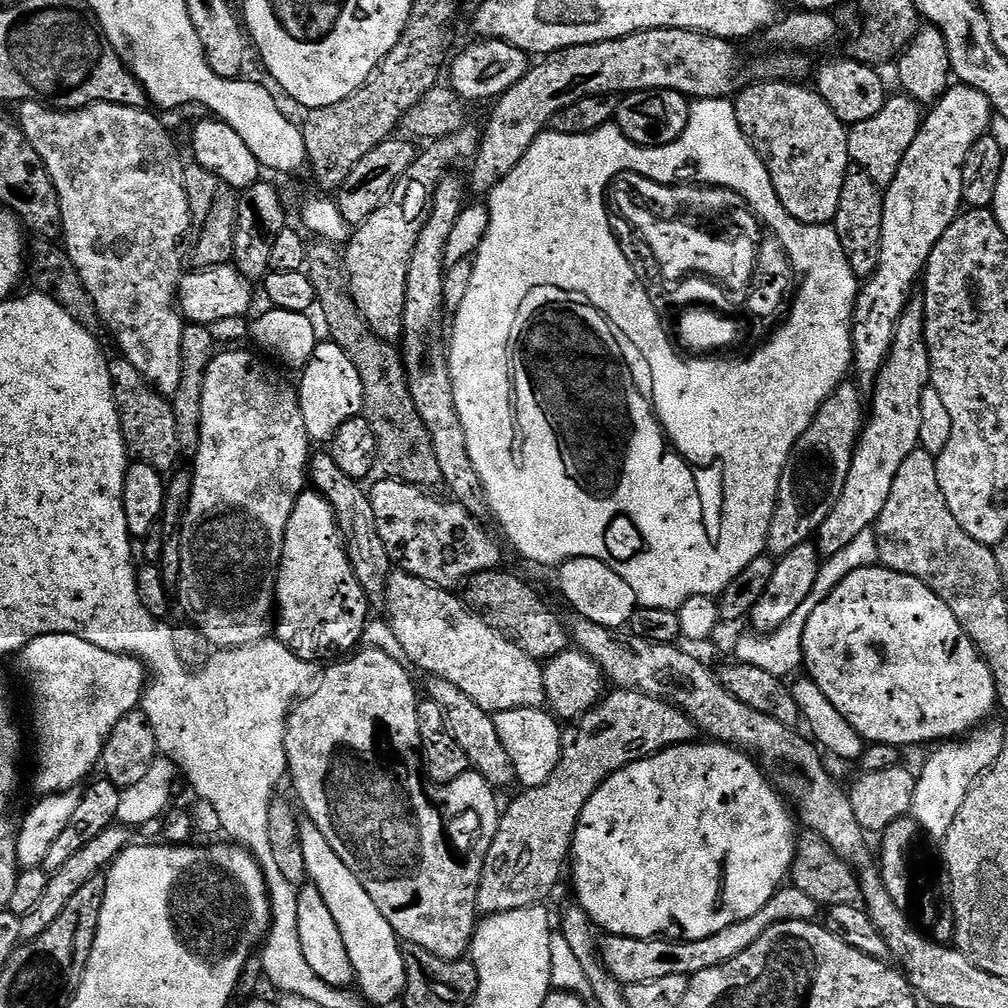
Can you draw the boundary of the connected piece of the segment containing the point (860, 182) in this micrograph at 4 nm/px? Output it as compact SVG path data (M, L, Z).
M849 167L846 178L842 182L842 198L838 198L838 214L834 221L834 227L838 234L838 242L842 242L842 250L850 262L857 278L867 278L878 270L878 254L882 254L882 210L884 209L884 192L860 168Z

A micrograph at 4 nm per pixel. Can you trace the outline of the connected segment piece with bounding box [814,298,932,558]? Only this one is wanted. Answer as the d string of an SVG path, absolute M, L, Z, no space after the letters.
M912 298L906 310L902 310L902 318L898 318L896 337L890 346L890 354L878 374L876 387L871 389L872 404L870 400L870 411L867 413L860 440L856 444L856 453L852 459L850 474L846 474L842 494L838 502L834 502L834 510L826 514L826 522L822 522L822 526L814 533L816 550L821 557L827 558L838 554L843 548L850 546L850 542L854 542L858 534L869 531L879 520L882 509L886 507L886 501L890 499L890 489L894 487L894 478L898 478L898 469L919 445L922 430L922 394L930 386L931 378L930 356L924 341L924 301L920 298Z

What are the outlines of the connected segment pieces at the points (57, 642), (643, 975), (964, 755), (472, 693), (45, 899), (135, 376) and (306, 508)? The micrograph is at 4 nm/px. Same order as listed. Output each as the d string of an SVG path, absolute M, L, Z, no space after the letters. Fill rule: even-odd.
M46 634L31 640L18 654L19 660L20 672L32 687L34 736L48 736L44 744L56 748L56 756L60 756L56 764L64 764L64 792L79 789L95 768L97 771L114 726L141 707L146 691L144 664L140 661L143 659L123 652L107 652L100 644L86 642L74 634Z
M782 886L776 891L774 898L770 898L770 902L766 902L766 906L762 910L758 910L758 914L754 914L742 922L734 922L730 926L726 926L726 930L718 930L718 934L710 934L710 938L701 940L653 938L647 940L646 938L608 934L599 941L598 951L606 970L610 970L610 974L616 981L625 986L655 982L657 978L670 978L670 974L691 978L702 970L710 970L714 966L722 966L726 962L730 962L730 958L742 954L742 950L750 950L750 946L754 946L754 942L758 942L758 938L762 938L762 934L766 934L766 930L770 930L770 926L782 922L802 922L803 920L812 922L817 919L816 912L818 912L818 906L814 902L814 898L810 898L797 888Z
M985 723L975 729L974 737L976 736L976 740L968 738L955 746L937 747L935 749L937 752L925 762L924 769L916 776L911 815L916 816L915 823L927 835L929 832L936 839L936 842L943 841L950 826L954 826L954 818L958 818L958 810L962 810L962 802L966 802L972 785L992 767L998 754L1002 754L1002 746L1006 742L1006 736L998 725L992 723Z
M393 571L383 599L389 600L387 622L402 642L409 665L425 668L428 676L452 682L482 710L490 713L544 708L546 686L541 661L530 658L514 642L496 632L480 619L459 595L436 588L408 572Z
M113 826L102 830L102 834L98 834L98 838L86 842L86 846L82 846L82 850L78 850L78 854L73 854L58 871L51 873L40 901L30 909L30 914L20 917L21 941L27 942L38 938L38 934L46 934L46 930L50 930L52 923L61 916L62 910L66 910L70 898L74 898L74 894L78 894L78 890L82 890L82 886L86 886L86 882L101 875L118 859L120 853L129 847L128 834L130 834L129 829L123 826Z
M109 359L108 369L112 379L112 396L116 399L116 409L120 411L122 438L128 448L129 457L137 464L154 466L154 470L161 474L171 473L177 467L176 456L181 455L171 399L155 392L144 381L142 374L134 370L129 360Z
M315 490L301 492L290 514L290 522L286 526L280 573L276 576L275 611L278 615L274 620L275 639L281 640L299 660L331 661L339 657L336 656L339 652L351 653L357 647L355 644L359 645L363 641L364 630L368 627L370 619L368 607L370 607L368 595L362 590L358 578L354 578L346 541L340 535L340 526L336 522L334 510L319 492Z

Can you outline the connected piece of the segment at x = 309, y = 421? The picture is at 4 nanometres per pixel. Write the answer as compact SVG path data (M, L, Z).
M331 342L317 343L310 362L299 376L298 395L302 406L302 422L306 422L309 441L331 442L334 434L338 434L338 426L342 426L342 422L350 422L350 418L363 413L362 378L358 378L358 370L354 370L354 362L346 358L346 350L342 350L342 346Z

